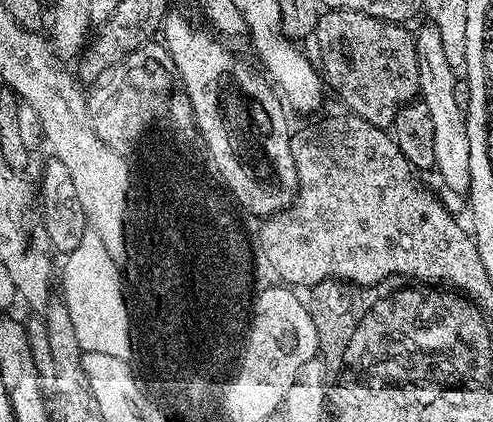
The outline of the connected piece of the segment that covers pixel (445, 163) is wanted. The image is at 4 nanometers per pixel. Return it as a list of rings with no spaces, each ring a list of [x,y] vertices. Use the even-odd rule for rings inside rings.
[[[422,22],[414,32],[416,42],[416,58],[420,78],[418,90],[424,106],[428,106],[428,114],[432,118],[434,145],[432,152],[436,154],[434,168],[438,176],[454,192],[469,193],[470,179],[472,178],[472,166],[470,165],[470,151],[468,150],[468,126],[466,114],[455,103],[455,85],[459,77],[456,70],[444,58],[444,45],[440,39],[440,30],[429,22]]]

